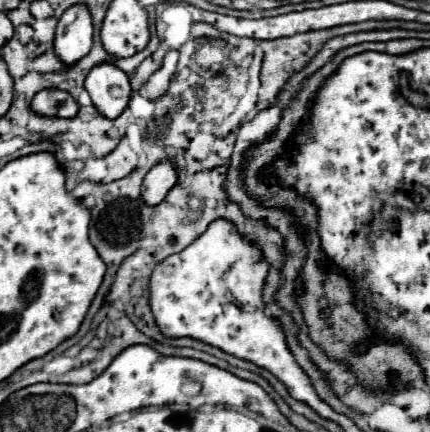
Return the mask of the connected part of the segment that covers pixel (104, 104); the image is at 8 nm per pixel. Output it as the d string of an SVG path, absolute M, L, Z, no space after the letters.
M101 62L91 68L85 80L85 90L89 92L95 108L107 118L117 118L131 96L127 74L111 62Z

